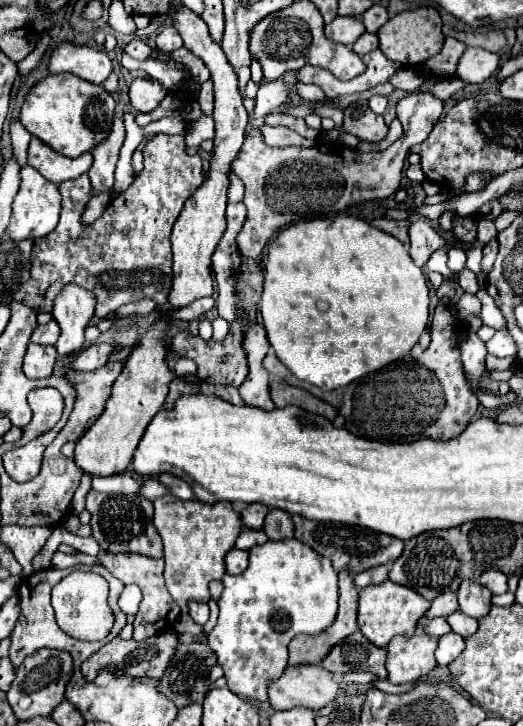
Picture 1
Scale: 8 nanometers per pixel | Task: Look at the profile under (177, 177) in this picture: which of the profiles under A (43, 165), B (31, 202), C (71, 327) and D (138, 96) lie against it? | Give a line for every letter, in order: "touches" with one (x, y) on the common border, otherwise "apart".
A: touches (72, 179)
B: touches (58, 218)
C: touches (80, 287)
D: apart

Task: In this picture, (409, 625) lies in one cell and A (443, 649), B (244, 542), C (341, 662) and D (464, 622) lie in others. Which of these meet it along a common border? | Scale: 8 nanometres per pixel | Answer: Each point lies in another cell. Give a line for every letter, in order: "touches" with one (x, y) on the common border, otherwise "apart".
A: apart
B: apart
C: touches (368, 639)
D: apart

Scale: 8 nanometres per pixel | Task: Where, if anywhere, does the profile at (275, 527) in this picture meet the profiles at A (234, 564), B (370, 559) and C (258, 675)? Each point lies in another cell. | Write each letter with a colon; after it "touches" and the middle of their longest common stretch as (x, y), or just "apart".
A: apart
B: touches (293, 526)
C: touches (281, 539)

